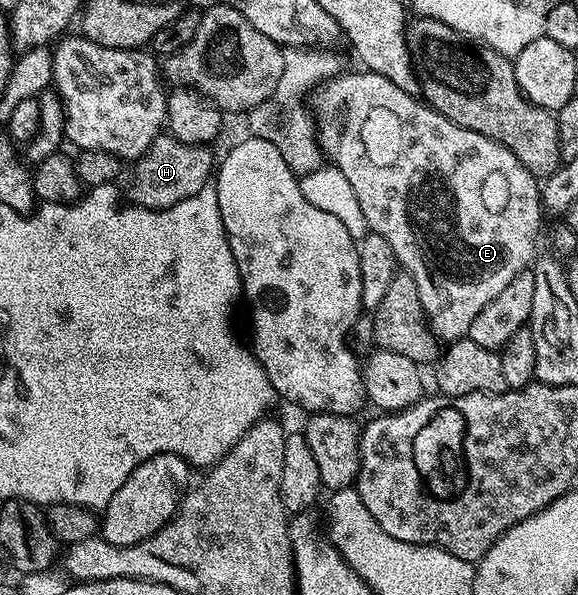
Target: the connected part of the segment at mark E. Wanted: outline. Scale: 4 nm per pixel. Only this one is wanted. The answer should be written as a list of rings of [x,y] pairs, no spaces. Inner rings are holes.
[[[367,70],[359,71],[345,71],[341,75],[333,76],[331,80],[325,80],[311,93],[310,108],[312,100],[311,111],[314,113],[314,124],[318,129],[318,139],[323,155],[327,159],[328,156],[332,159],[329,160],[331,167],[342,170],[342,174],[346,174],[350,186],[354,186],[354,194],[358,202],[362,205],[362,214],[366,214],[369,229],[382,234],[382,238],[390,242],[390,250],[394,250],[397,265],[414,278],[418,298],[422,302],[424,318],[428,322],[428,327],[436,335],[436,339],[441,342],[463,340],[470,330],[470,322],[478,318],[482,306],[486,306],[486,302],[494,302],[499,292],[513,280],[514,274],[525,271],[537,259],[536,239],[540,236],[540,216],[542,217],[540,184],[537,177],[528,172],[526,166],[518,162],[518,158],[514,158],[514,154],[505,144],[499,144],[474,130],[450,122],[442,114],[428,107],[423,99],[417,98],[406,90],[398,90],[398,86],[390,82],[390,78],[382,78],[382,74],[374,74]],[[339,112],[341,112],[340,132],[332,128],[332,116],[338,115]]]

